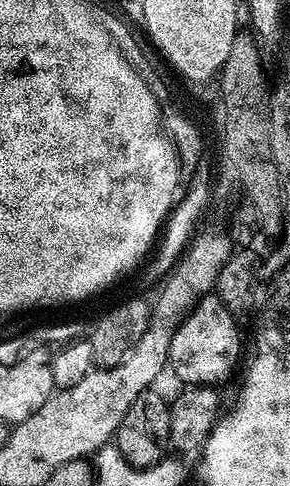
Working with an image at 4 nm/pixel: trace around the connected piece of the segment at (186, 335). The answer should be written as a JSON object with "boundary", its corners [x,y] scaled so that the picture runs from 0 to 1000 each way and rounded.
{"boundary":[[[724,603],[693,609],[693,617],[669,628],[652,650],[624,663],[617,677],[603,677],[603,693],[590,693],[590,718],[583,720],[583,755],[638,792],[752,792],[817,755],[817,743],[831,735],[831,681],[817,675],[821,650],[800,648],[769,628],[769,619]]]}

